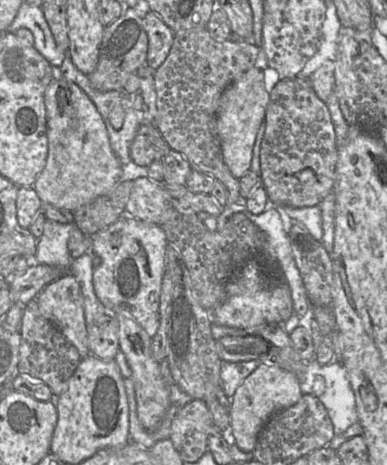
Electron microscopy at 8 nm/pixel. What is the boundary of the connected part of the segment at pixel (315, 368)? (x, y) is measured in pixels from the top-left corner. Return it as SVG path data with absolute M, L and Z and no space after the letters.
M335 353L327 365L319 364L315 358L305 362L307 362L308 375L323 376L325 379L326 388L319 396L319 399L326 407L334 426L334 438L328 446L337 449L345 440L347 440L347 438L343 436L344 432L352 424L359 422L355 394L350 384L348 372Z

